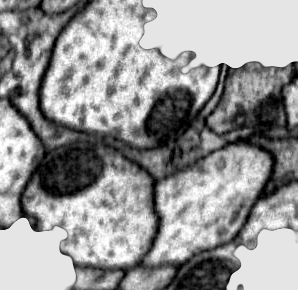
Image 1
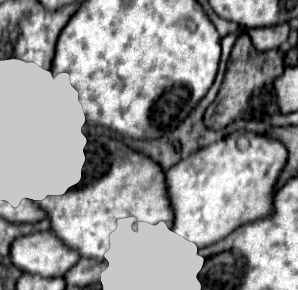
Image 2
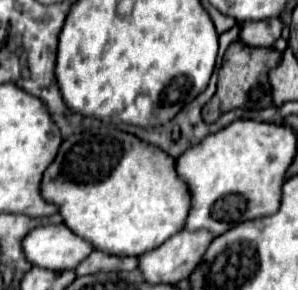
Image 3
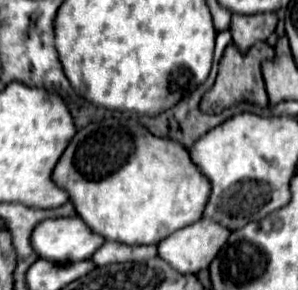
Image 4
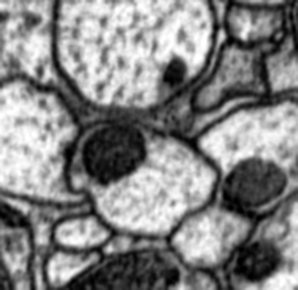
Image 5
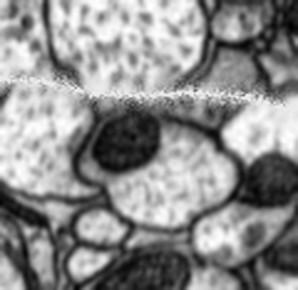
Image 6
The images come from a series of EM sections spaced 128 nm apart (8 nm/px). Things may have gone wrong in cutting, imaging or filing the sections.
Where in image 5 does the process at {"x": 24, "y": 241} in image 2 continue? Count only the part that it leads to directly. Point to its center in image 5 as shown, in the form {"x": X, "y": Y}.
{"x": 81, "y": 233}

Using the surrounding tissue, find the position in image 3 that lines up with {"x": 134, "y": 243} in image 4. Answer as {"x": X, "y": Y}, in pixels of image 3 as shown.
{"x": 131, "y": 244}

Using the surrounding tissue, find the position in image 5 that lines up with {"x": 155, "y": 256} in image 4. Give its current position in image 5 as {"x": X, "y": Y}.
{"x": 151, "y": 258}

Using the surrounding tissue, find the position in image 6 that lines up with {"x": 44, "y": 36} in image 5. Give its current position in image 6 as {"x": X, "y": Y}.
{"x": 43, "y": 38}

